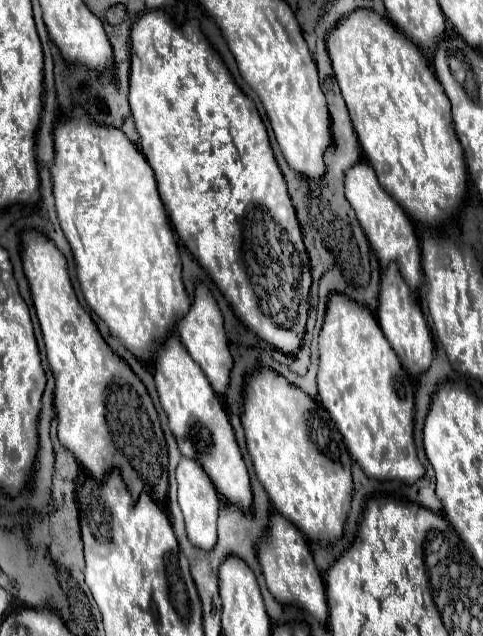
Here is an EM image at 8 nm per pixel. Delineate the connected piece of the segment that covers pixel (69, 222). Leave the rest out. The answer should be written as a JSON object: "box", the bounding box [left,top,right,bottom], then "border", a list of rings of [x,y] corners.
{"box":[51,108,189,362],"border":[[[75,108],[73,114],[55,128],[55,160],[53,160],[53,166],[51,166],[51,176],[53,176],[53,194],[55,194],[55,206],[57,206],[59,224],[61,224],[63,232],[65,232],[65,238],[71,244],[71,250],[73,250],[73,256],[75,256],[75,264],[77,264],[77,278],[79,278],[79,284],[81,284],[81,290],[83,290],[83,296],[85,296],[89,308],[107,324],[111,336],[115,336],[137,360],[143,360],[143,362],[149,360],[155,344],[161,338],[165,338],[165,334],[175,326],[175,322],[189,308],[189,296],[187,296],[187,290],[185,290],[183,278],[181,278],[181,258],[179,258],[175,234],[173,234],[173,228],[169,224],[165,206],[163,206],[163,202],[159,198],[157,182],[155,182],[155,176],[153,176],[153,170],[151,170],[149,162],[135,148],[135,144],[129,142],[129,138],[121,130],[103,126],[99,122],[93,122],[81,108]]]}

